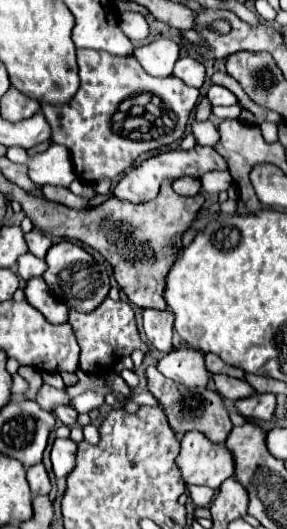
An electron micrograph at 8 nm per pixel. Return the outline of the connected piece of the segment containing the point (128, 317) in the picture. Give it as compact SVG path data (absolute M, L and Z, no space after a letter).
M107 298L97 310L93 310L89 314L69 310L69 324L71 324L75 338L79 342L79 348L81 348L79 370L83 370L85 374L105 378L113 372L119 358L129 356L133 350L145 348L145 344L137 332L133 308L129 306L129 302L123 302L123 300L113 302L111 298Z

